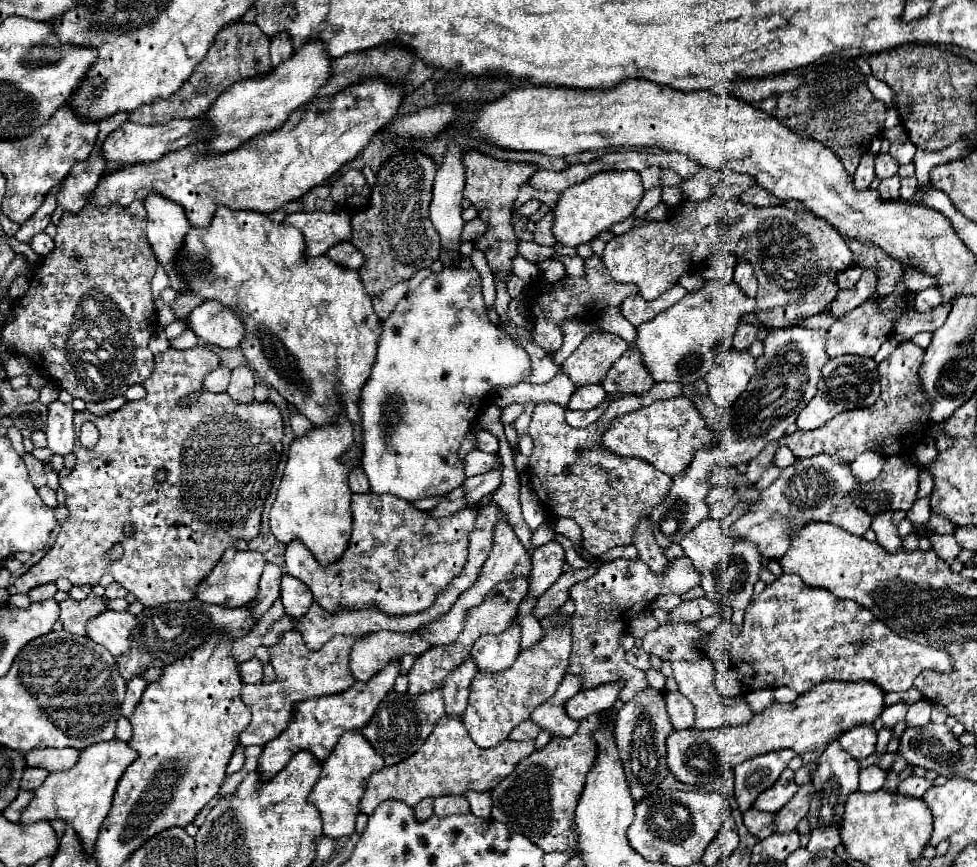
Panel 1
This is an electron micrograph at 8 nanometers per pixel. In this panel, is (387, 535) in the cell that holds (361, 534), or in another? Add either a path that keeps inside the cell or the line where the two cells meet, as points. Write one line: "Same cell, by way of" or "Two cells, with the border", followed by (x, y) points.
Same cell, by way of (373, 527)

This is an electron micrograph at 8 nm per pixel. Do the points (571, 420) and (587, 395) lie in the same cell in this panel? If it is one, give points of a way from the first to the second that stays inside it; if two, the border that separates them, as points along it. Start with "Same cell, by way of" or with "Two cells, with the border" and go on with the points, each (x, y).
Two cells, with the border (567, 409), (577, 411), (588, 411), (596, 409), (598, 408), (598, 406), (603, 405), (604, 400), (606, 400), (607, 398), (607, 395)

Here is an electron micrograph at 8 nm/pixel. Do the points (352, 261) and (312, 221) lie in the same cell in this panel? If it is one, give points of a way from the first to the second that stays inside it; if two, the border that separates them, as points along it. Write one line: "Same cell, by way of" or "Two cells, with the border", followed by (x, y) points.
Two cells, with the border (325, 255), (325, 251), (328, 251), (330, 248), (332, 248), (332, 246), (340, 244), (340, 242), (350, 241)

